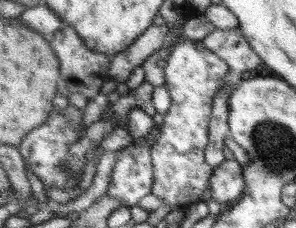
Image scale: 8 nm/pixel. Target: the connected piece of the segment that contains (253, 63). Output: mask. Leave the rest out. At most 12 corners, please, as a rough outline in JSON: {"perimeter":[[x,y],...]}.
{"perimeter":[[215,28],[201,41],[244,75],[262,63],[237,28]]}

